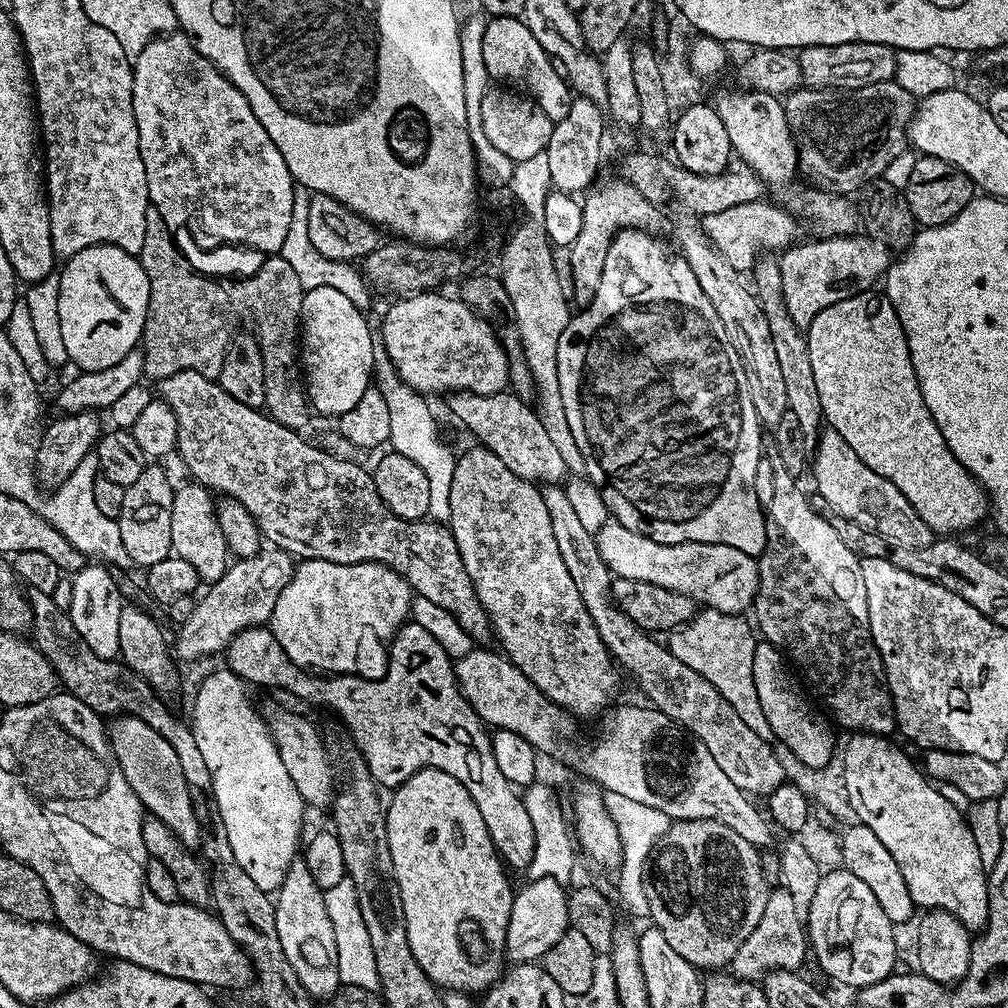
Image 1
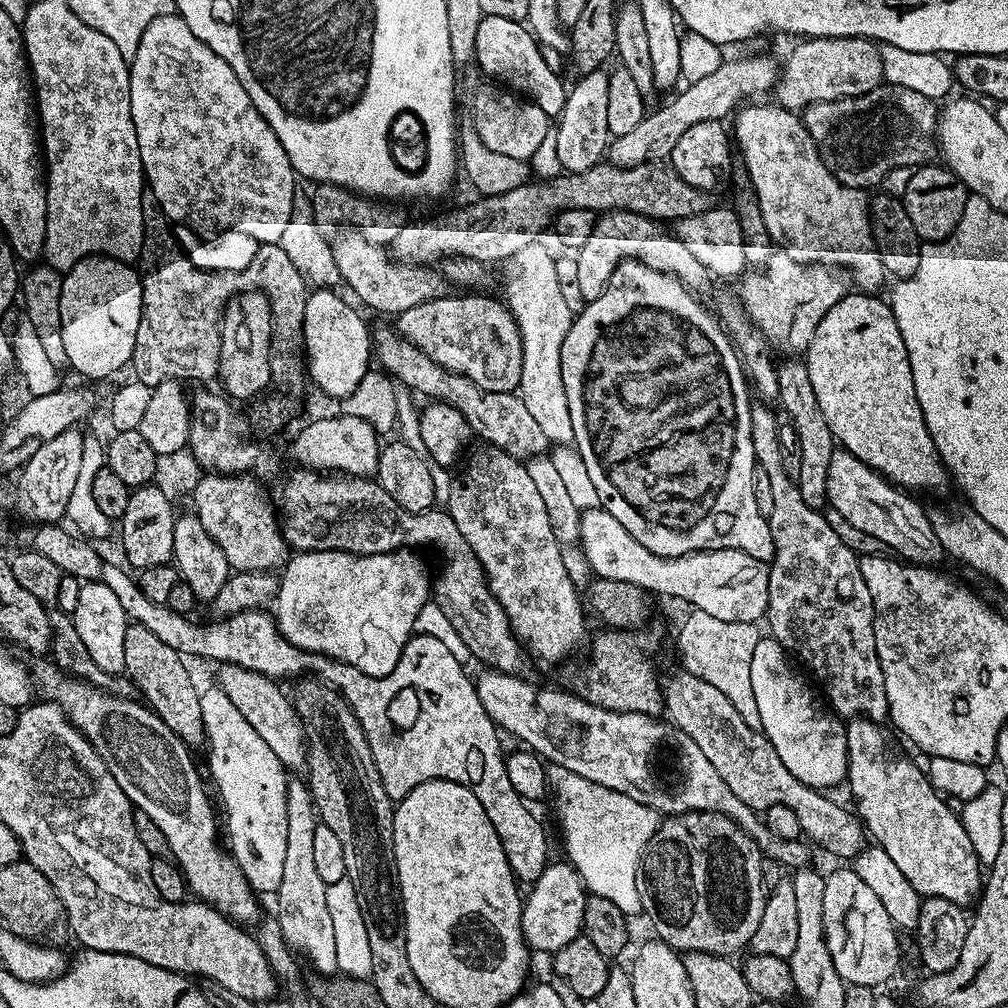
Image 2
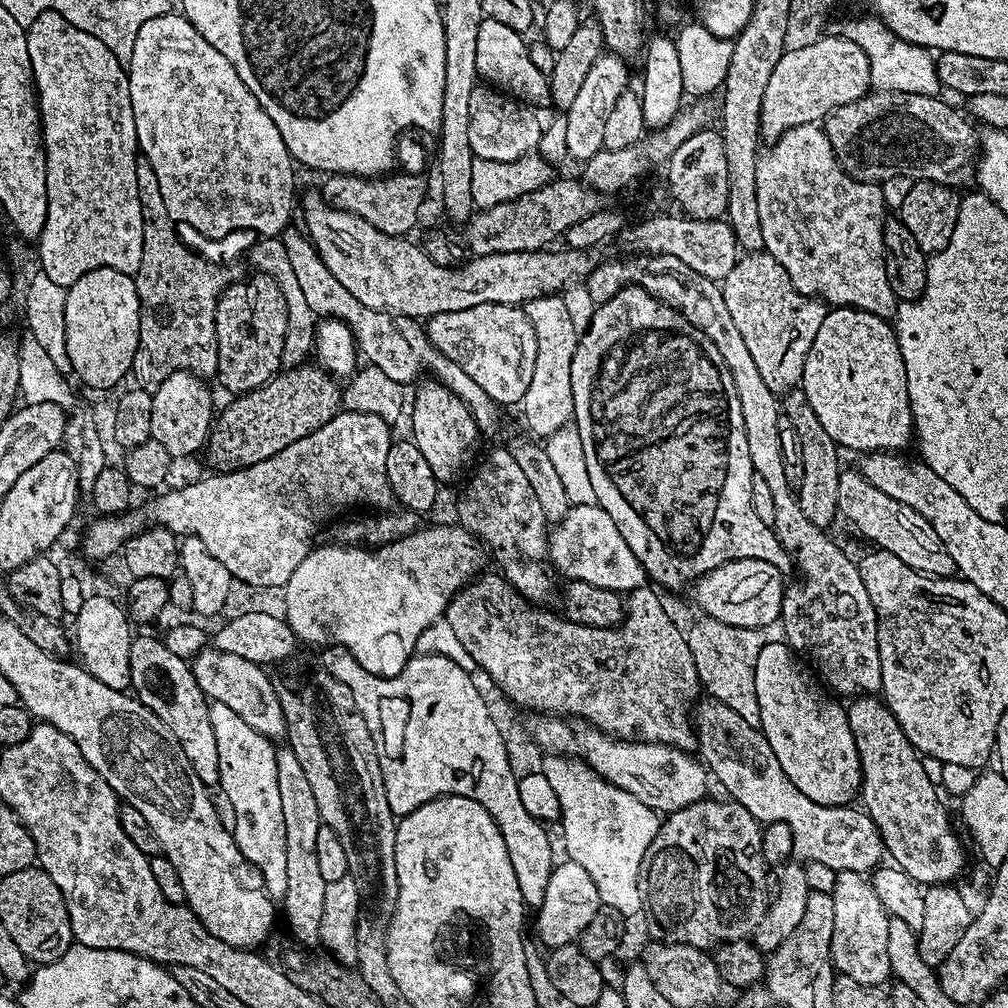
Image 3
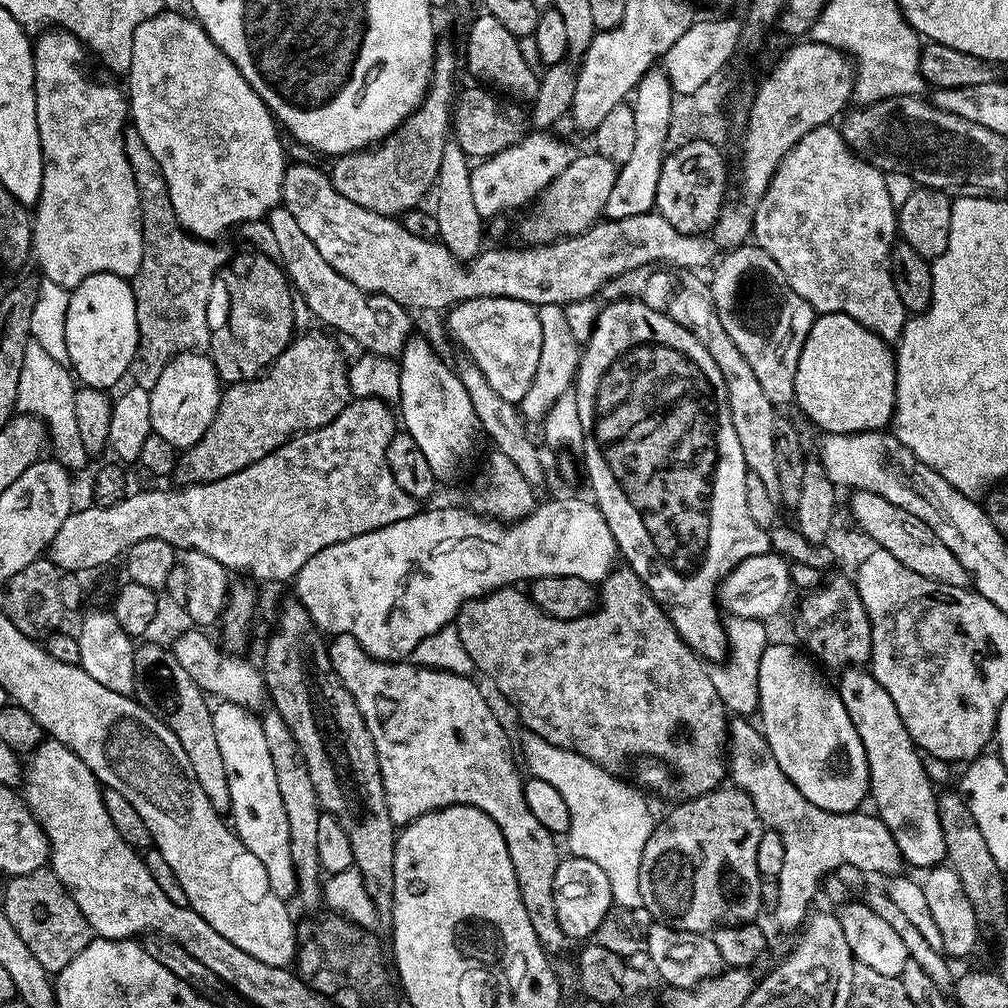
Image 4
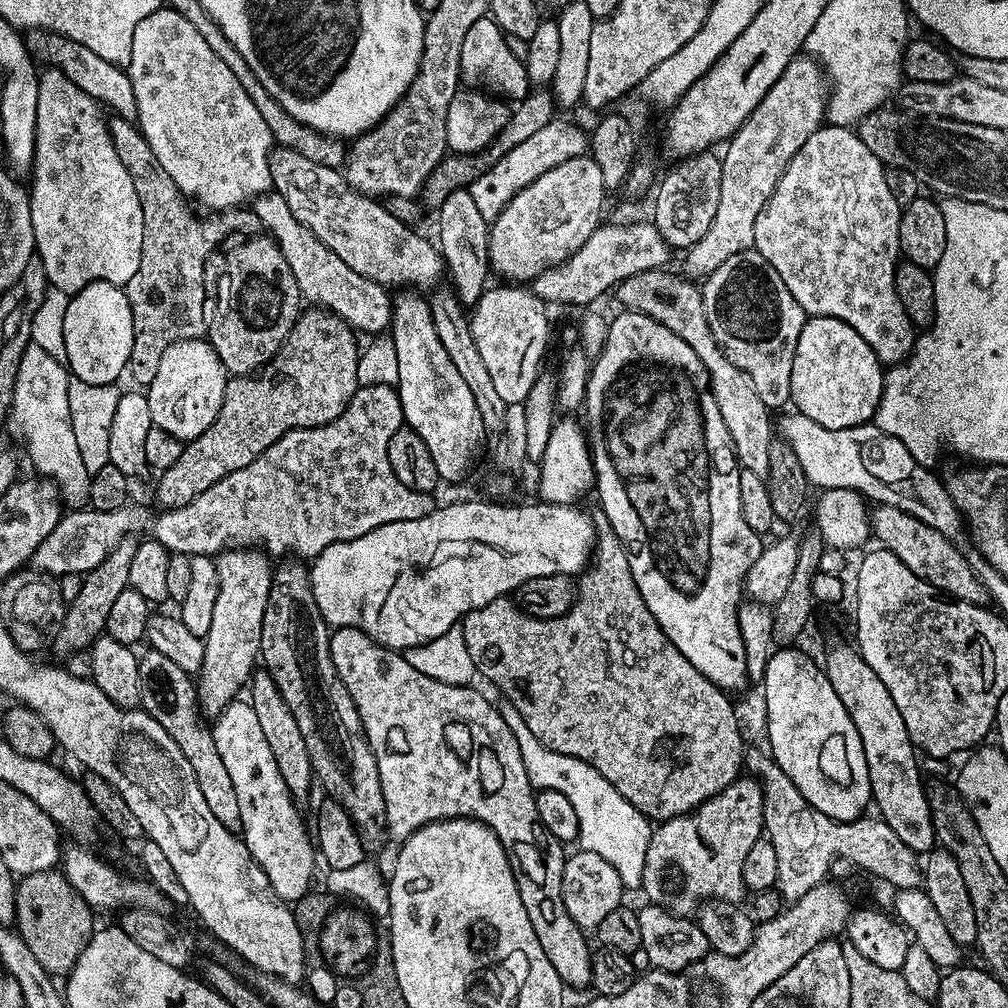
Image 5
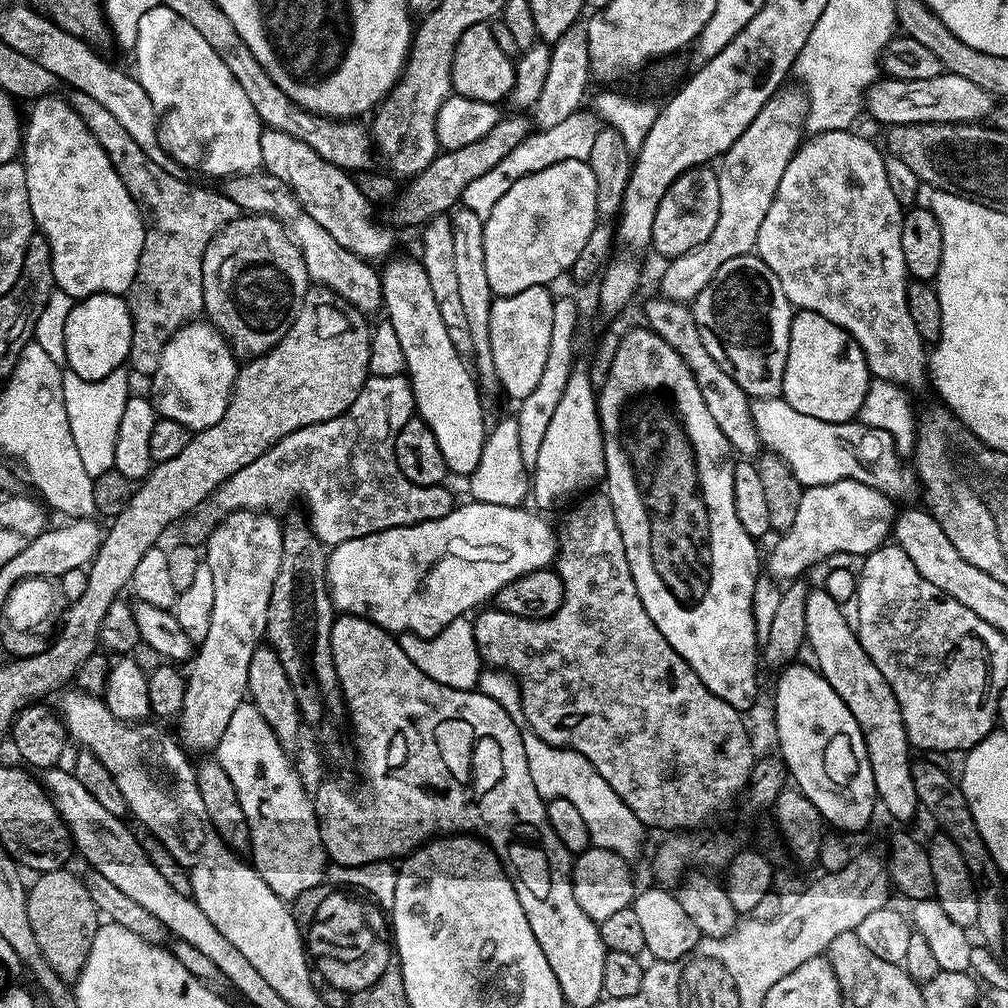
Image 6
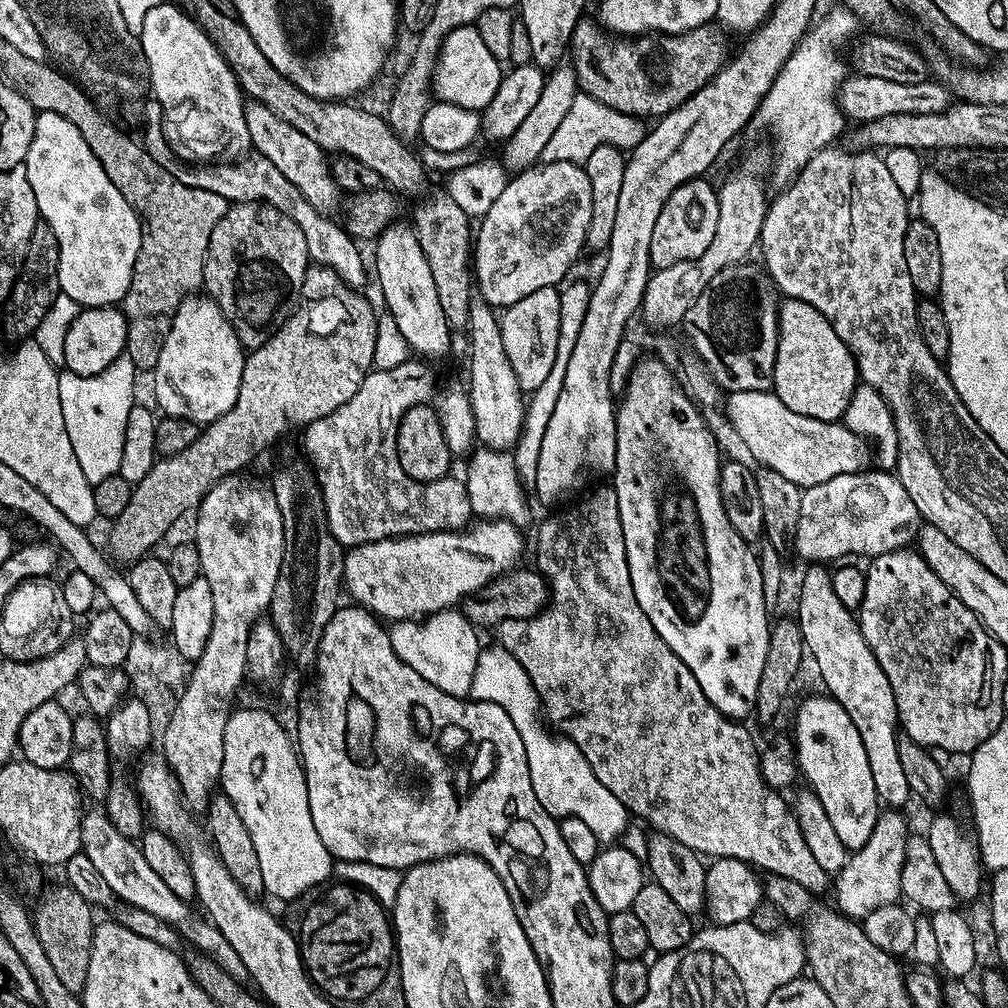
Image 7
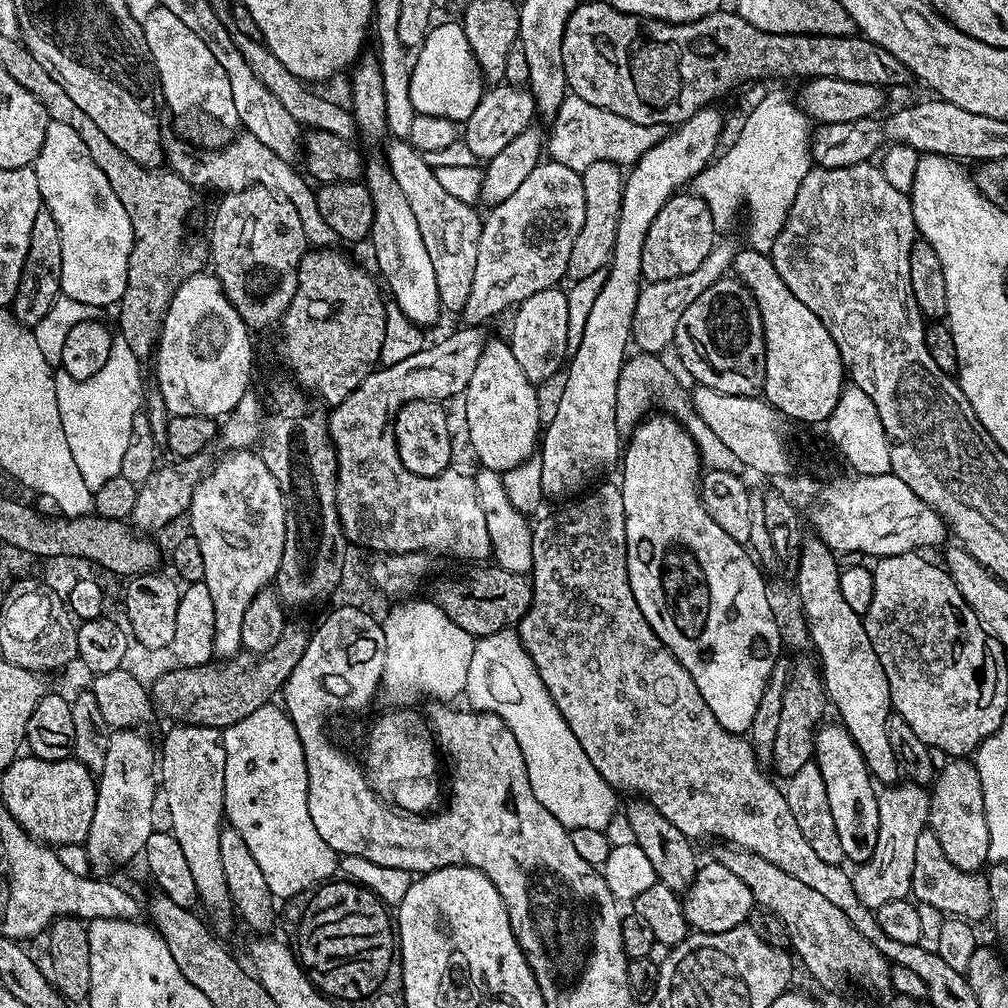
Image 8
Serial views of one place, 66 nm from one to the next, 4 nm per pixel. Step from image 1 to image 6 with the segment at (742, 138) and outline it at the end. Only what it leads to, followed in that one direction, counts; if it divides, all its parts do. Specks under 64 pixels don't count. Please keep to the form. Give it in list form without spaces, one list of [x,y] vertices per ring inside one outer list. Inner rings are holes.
[[[855,131],[842,132],[824,132],[820,135],[813,135],[807,142],[801,143],[796,152],[790,158],[790,162],[786,166],[786,174],[782,174],[782,182],[778,182],[778,190],[774,194],[774,202],[770,202],[770,210],[766,210],[766,218],[762,222],[762,227],[758,229],[758,238],[756,239],[755,255],[762,258],[762,262],[766,262],[766,266],[770,266],[770,270],[774,270],[774,274],[778,274],[778,282],[782,282],[782,290],[786,294],[786,298],[790,298],[793,309],[803,310],[805,312],[813,312],[814,314],[822,314],[822,318],[826,318],[830,322],[834,322],[834,326],[838,326],[842,330],[846,330],[854,338],[854,342],[858,342],[858,346],[864,352],[864,357],[868,363],[873,377],[878,380],[890,380],[892,383],[903,386],[905,389],[911,390],[916,388],[920,383],[925,383],[926,369],[928,367],[928,356],[926,355],[926,342],[918,334],[918,330],[914,330],[914,318],[910,318],[910,310],[908,309],[908,285],[910,277],[908,275],[908,267],[902,258],[902,222],[904,221],[905,209],[901,207],[898,198],[895,197],[894,190],[890,188],[889,179],[887,178],[885,157],[876,153],[876,148],[864,136],[855,136]]]

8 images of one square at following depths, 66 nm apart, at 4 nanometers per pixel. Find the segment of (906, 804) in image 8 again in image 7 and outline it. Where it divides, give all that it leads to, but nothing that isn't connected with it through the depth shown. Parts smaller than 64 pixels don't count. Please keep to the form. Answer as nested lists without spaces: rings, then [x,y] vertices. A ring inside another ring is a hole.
[[[896,810],[881,811],[879,818],[876,819],[874,834],[870,834],[870,842],[866,842],[866,846],[855,849],[849,855],[844,868],[835,873],[835,907],[843,915],[857,922],[874,914],[878,906],[890,906],[901,899],[902,868],[906,862],[906,842],[910,829],[900,815],[901,813]]]

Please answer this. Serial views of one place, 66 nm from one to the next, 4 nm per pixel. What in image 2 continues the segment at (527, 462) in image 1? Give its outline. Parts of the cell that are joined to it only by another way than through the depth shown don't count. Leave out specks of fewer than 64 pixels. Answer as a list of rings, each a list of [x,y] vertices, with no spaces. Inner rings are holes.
[[[395,327],[375,329],[374,356],[376,360],[380,359],[383,371],[395,377],[401,385],[458,409],[473,433],[484,439],[481,441],[485,445],[506,450],[506,454],[515,456],[521,462],[527,461],[530,456],[543,456],[549,451],[550,441],[546,434],[542,434],[538,421],[530,414],[530,410],[526,410],[526,402],[522,402],[516,392],[482,390],[470,378],[448,372],[420,348],[415,348],[404,339]]]

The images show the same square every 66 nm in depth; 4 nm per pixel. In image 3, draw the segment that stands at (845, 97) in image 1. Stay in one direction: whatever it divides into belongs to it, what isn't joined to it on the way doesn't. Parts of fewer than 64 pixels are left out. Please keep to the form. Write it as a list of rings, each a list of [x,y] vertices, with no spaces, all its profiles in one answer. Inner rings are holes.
[[[869,91],[867,96],[858,98],[854,102],[846,102],[846,106],[838,106],[829,112],[822,121],[822,127],[826,138],[830,138],[830,146],[834,150],[836,160],[844,171],[852,175],[855,180],[870,180],[873,182],[881,182],[892,175],[907,175],[911,176],[913,181],[918,180],[933,180],[939,184],[950,184],[953,186],[961,186],[960,184],[972,184],[974,180],[974,165],[978,159],[978,132],[974,127],[973,121],[969,119],[963,111],[955,112],[946,101],[940,100],[939,95],[927,96],[926,94],[898,93],[898,92],[883,92]]]

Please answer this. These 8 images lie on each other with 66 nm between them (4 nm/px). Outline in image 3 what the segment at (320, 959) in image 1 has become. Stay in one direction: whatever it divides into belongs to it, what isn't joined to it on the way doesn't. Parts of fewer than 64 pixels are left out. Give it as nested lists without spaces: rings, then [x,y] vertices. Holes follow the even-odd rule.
[[[287,746],[276,748],[278,795],[282,801],[282,822],[286,826],[286,894],[282,897],[282,912],[288,915],[292,928],[300,936],[312,936],[325,927],[326,881],[318,866],[318,830],[322,826],[318,802],[310,781],[298,762],[298,754]]]

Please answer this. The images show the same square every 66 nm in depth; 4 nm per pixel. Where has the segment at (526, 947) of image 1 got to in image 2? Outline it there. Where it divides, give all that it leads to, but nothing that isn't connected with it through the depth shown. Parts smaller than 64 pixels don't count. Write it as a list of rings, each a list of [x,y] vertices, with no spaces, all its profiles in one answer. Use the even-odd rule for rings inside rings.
[[[565,861],[549,863],[544,868],[542,874],[532,882],[529,894],[525,895],[523,901],[522,930],[524,940],[527,942],[529,949],[533,951],[548,952],[555,954],[567,942],[572,942],[574,938],[581,935],[583,931],[585,902],[588,894],[583,886],[583,881],[577,875],[575,868]]]

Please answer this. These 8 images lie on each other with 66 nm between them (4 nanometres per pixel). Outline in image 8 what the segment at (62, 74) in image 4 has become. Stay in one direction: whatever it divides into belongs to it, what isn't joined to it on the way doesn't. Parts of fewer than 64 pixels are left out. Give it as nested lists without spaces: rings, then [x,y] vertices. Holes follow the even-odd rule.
[[[53,120],[46,126],[46,138],[34,167],[43,207],[54,214],[62,234],[61,293],[103,310],[107,304],[119,305],[126,290],[134,230],[126,206],[114,194],[114,186],[106,182],[106,174],[90,158],[78,130],[66,126],[66,122]]]

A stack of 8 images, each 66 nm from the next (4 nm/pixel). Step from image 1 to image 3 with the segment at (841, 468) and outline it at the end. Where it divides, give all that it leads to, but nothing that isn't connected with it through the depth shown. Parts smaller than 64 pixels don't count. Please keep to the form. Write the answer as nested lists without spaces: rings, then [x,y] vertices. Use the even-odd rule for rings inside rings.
[[[859,470],[840,473],[838,513],[841,517],[845,516],[872,543],[869,545],[894,554],[894,558],[902,558],[906,566],[933,578],[948,578],[956,572],[954,558],[946,554],[946,546],[942,546],[942,538],[934,534],[934,526],[930,526],[930,522],[926,522],[918,510],[910,510],[910,506],[902,506],[902,502],[890,498],[890,494],[882,494],[878,486],[870,486]]]

